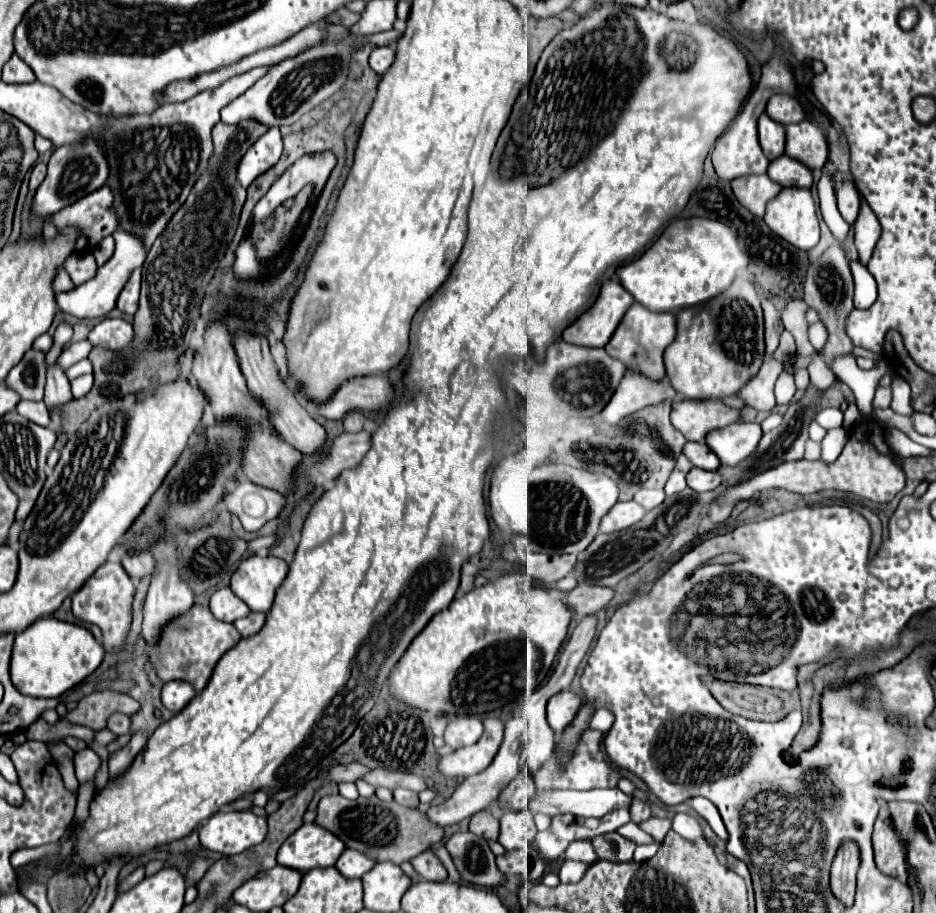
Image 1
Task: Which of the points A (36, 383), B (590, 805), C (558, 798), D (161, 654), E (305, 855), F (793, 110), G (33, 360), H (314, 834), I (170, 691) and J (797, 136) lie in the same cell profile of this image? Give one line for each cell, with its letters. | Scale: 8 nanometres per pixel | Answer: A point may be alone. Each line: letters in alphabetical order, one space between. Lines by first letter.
A G
B C
D
E H
F
I
J

